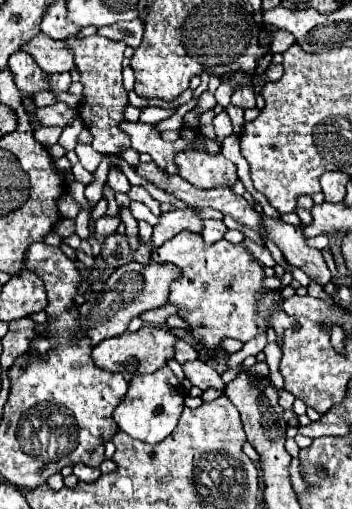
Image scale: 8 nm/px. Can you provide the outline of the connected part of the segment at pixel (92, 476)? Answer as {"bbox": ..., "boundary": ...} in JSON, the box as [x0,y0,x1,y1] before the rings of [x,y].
{"bbox":[74,463,100,483],"boundary":[[[76,463],[76,465],[74,465],[74,475],[76,475],[80,481],[84,481],[84,483],[94,483],[94,481],[100,477],[100,469],[94,469],[94,467]]]}

